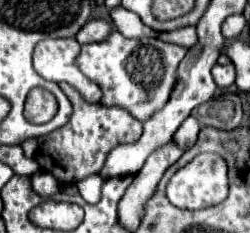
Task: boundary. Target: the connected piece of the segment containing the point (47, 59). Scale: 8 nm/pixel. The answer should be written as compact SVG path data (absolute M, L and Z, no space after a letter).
M48 38L34 50L34 68L42 78L52 82L68 82L82 94L86 102L98 104L102 90L74 64L78 52L80 44L74 38Z

